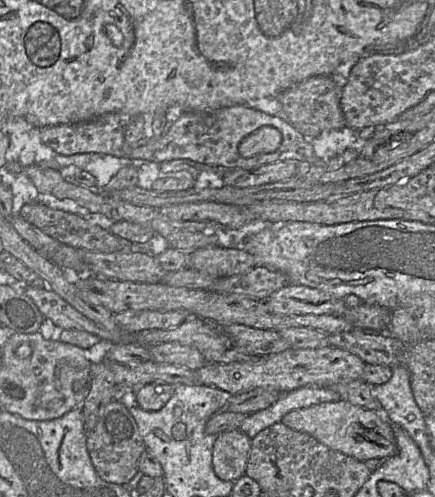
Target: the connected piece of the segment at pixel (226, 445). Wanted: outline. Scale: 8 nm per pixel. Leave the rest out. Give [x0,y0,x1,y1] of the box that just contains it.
[212,429,252,481]

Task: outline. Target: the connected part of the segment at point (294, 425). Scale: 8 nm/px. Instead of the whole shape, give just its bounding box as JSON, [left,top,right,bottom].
[281,400,397,461]

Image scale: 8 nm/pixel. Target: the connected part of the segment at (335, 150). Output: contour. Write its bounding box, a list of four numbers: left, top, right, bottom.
[311,126,363,161]

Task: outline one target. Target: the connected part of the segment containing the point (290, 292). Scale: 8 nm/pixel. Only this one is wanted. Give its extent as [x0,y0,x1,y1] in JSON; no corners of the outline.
[264,285,360,315]

